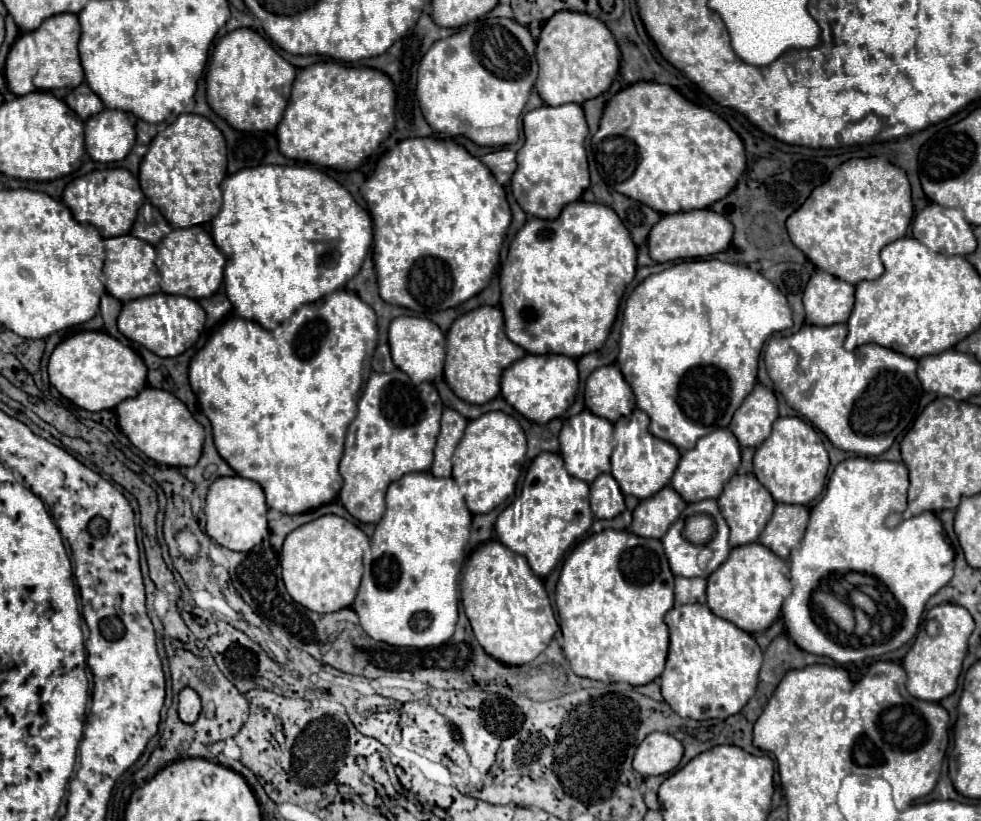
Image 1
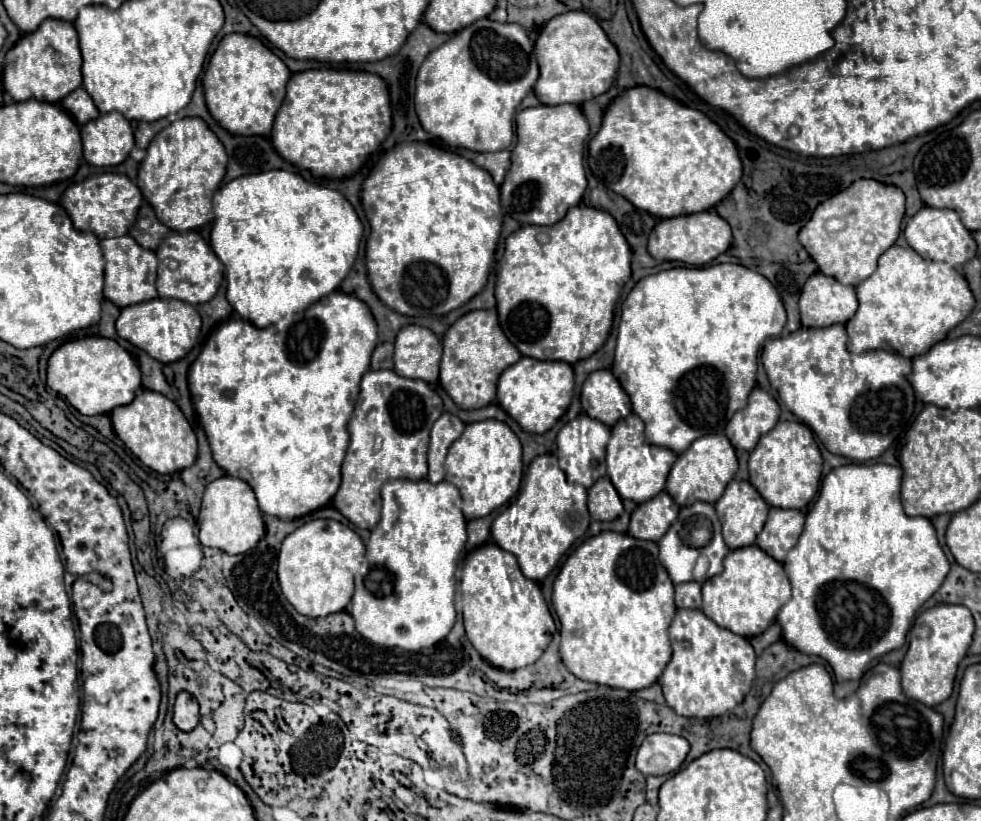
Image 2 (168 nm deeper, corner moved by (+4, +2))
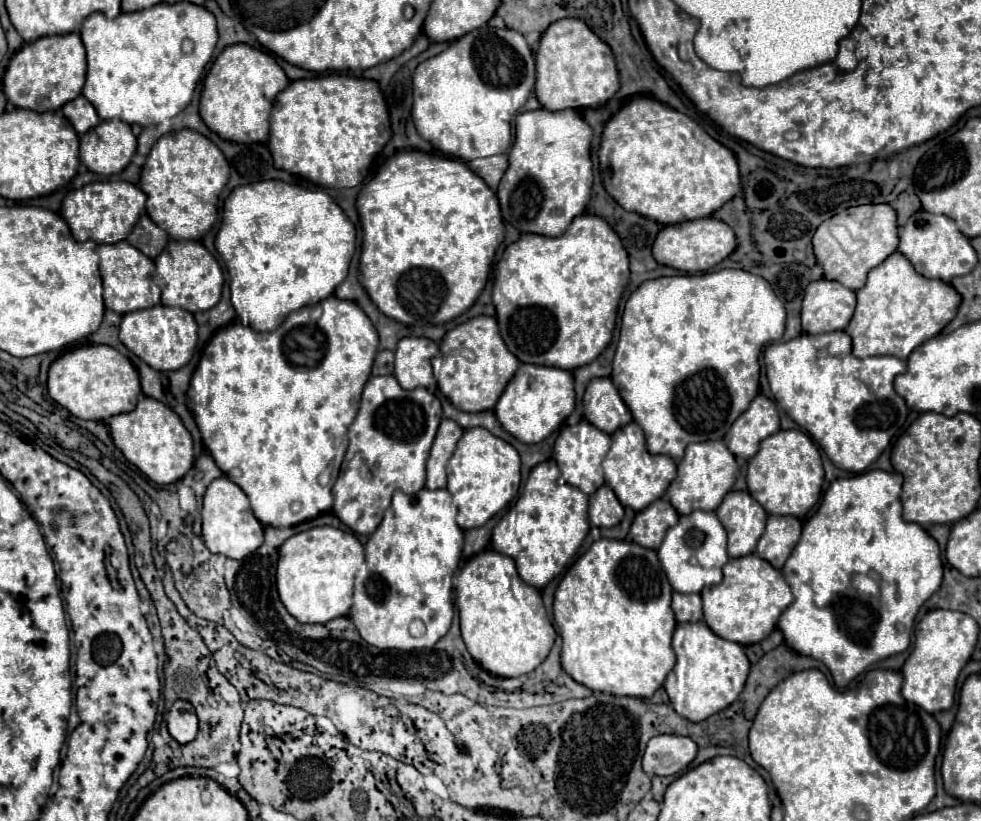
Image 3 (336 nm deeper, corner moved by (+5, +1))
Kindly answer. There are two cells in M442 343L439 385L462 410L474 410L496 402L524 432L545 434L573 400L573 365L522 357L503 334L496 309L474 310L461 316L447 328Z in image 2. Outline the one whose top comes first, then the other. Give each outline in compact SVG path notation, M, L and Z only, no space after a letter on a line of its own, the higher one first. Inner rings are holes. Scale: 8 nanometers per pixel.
M496 309L474 310L461 316L447 328L442 343L439 385L462 410L474 410L495 403L500 375L522 357L503 334Z
M520 357L500 375L496 403L524 432L545 434L568 410L574 396L574 377L573 365L566 362Z

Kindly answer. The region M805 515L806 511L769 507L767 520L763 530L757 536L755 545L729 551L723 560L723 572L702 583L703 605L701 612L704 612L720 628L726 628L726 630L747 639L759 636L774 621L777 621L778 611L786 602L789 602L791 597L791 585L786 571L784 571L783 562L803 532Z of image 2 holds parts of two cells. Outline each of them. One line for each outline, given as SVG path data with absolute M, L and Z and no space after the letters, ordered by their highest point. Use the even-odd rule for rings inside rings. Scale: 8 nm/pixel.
M769 507L767 520L755 545L777 562L783 563L803 532L805 515L806 511Z
M752 545L729 551L723 560L723 572L703 582L701 594L701 612L720 628L751 639L777 621L778 611L790 600L791 585L783 563Z

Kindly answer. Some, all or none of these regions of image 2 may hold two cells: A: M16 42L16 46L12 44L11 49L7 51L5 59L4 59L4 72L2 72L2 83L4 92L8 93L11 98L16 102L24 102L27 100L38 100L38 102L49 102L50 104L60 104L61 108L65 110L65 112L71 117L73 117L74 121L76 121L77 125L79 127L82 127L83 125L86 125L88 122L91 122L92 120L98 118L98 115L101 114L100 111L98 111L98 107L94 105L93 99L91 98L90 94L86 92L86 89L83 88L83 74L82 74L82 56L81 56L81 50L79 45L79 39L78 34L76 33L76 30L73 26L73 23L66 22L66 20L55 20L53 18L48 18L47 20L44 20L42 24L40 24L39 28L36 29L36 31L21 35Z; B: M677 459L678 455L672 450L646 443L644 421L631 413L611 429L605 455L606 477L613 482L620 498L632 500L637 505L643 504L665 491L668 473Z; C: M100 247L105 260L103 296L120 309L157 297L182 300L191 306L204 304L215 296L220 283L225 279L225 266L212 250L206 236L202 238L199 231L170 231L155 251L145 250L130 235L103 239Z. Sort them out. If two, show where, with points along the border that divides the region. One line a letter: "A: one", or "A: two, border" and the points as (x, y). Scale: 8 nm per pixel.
A: two, border (82, 87), (78, 86), (73, 89), (60, 103)
B: one
C: two, border (155, 251), (157, 267), (154, 285), (159, 296)

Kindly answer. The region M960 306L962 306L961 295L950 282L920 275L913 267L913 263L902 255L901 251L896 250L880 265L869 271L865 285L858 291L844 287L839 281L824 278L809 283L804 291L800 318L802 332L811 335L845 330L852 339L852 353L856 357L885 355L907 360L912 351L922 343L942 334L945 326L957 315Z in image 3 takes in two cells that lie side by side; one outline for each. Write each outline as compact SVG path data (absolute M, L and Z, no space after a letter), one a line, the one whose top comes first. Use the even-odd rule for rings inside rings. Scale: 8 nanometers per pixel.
M896 250L869 271L865 285L856 291L855 312L844 330L852 339L856 357L885 355L907 360L922 343L942 334L960 306L961 295L950 282L920 275L913 263Z
M819 279L807 285L801 304L802 332L817 335L847 327L856 308L856 291L839 281Z

